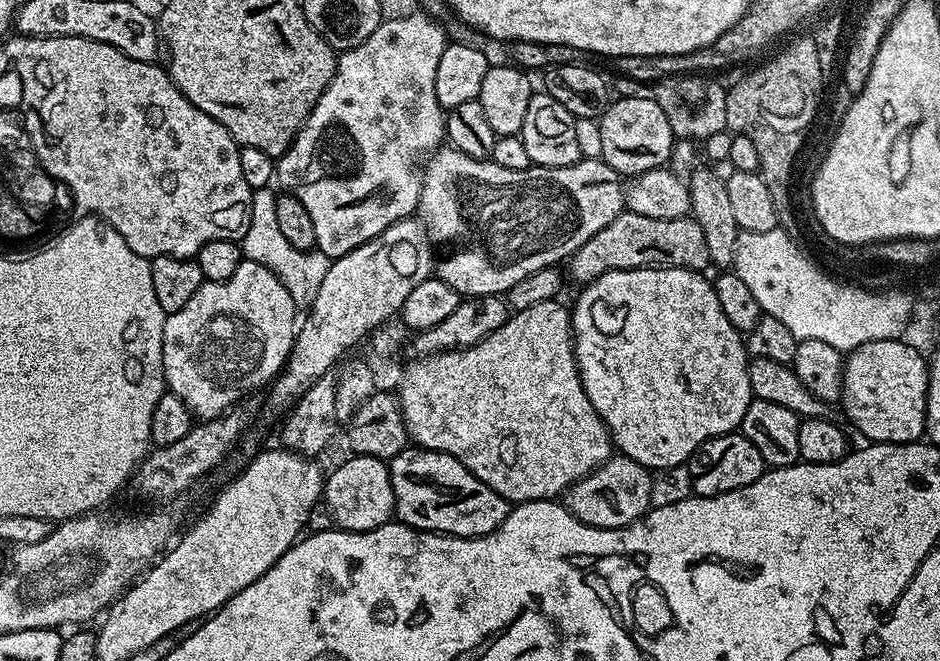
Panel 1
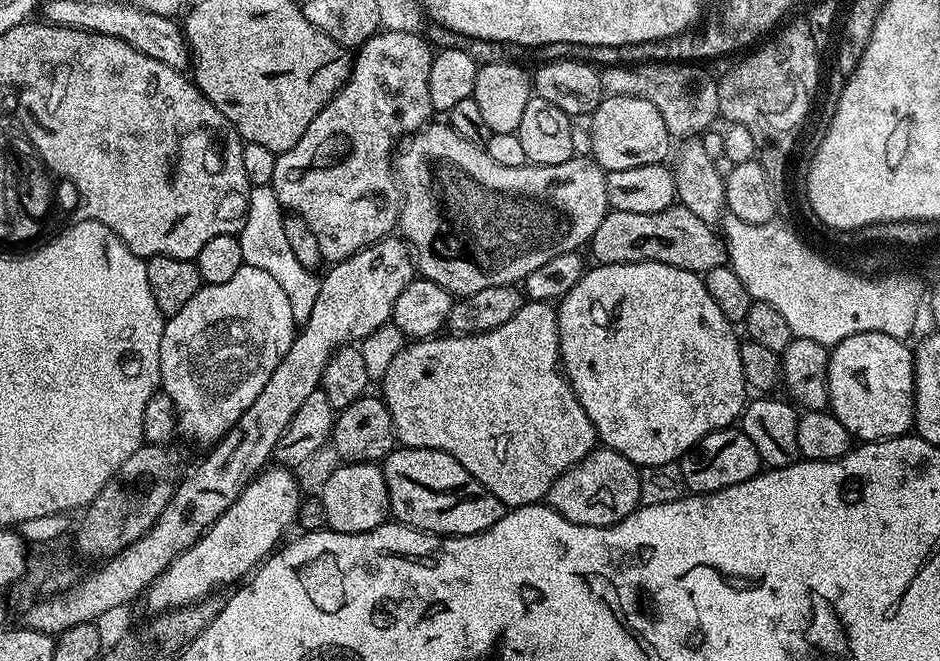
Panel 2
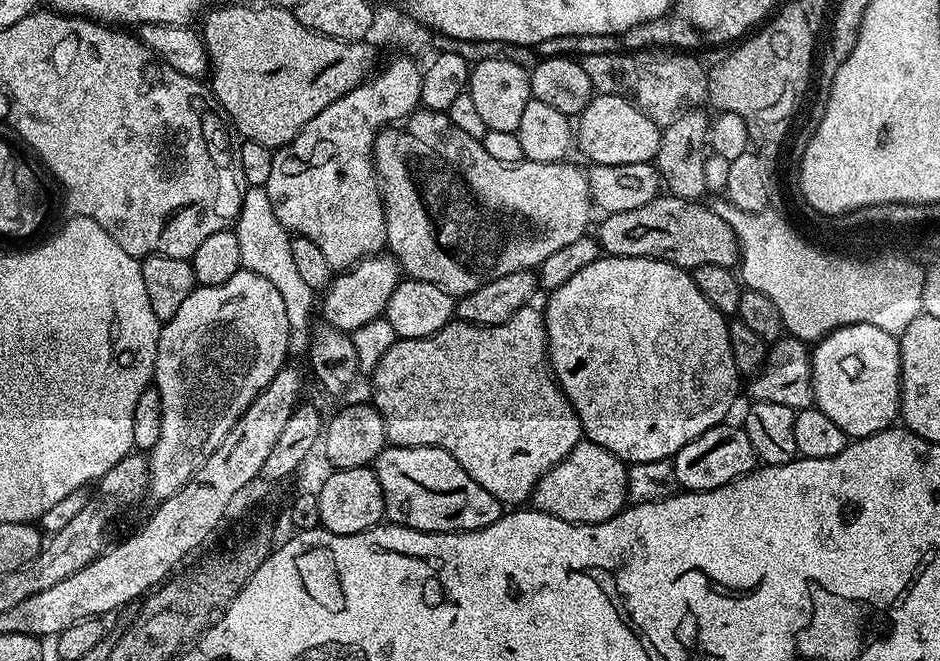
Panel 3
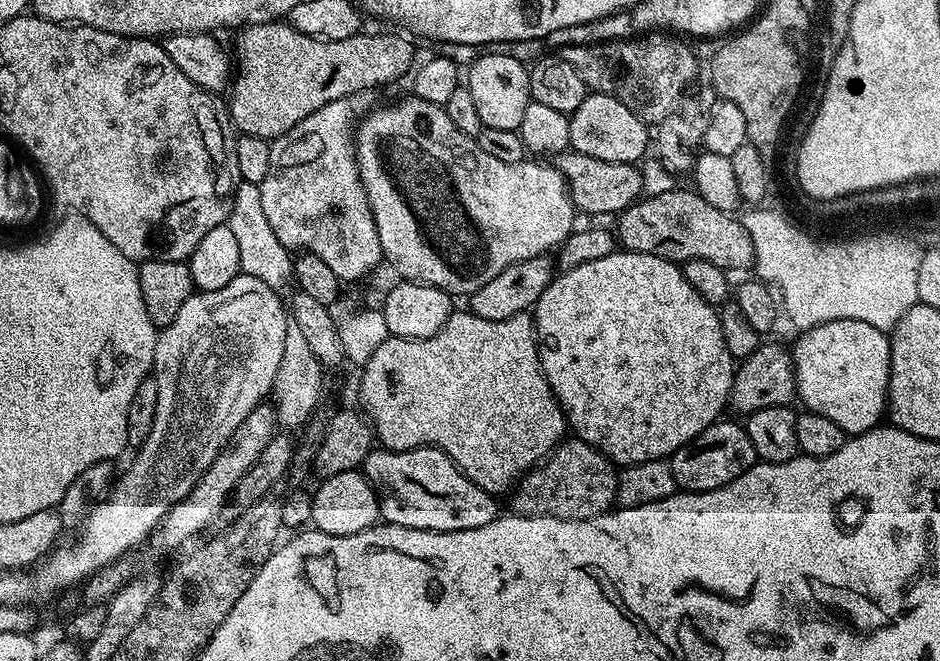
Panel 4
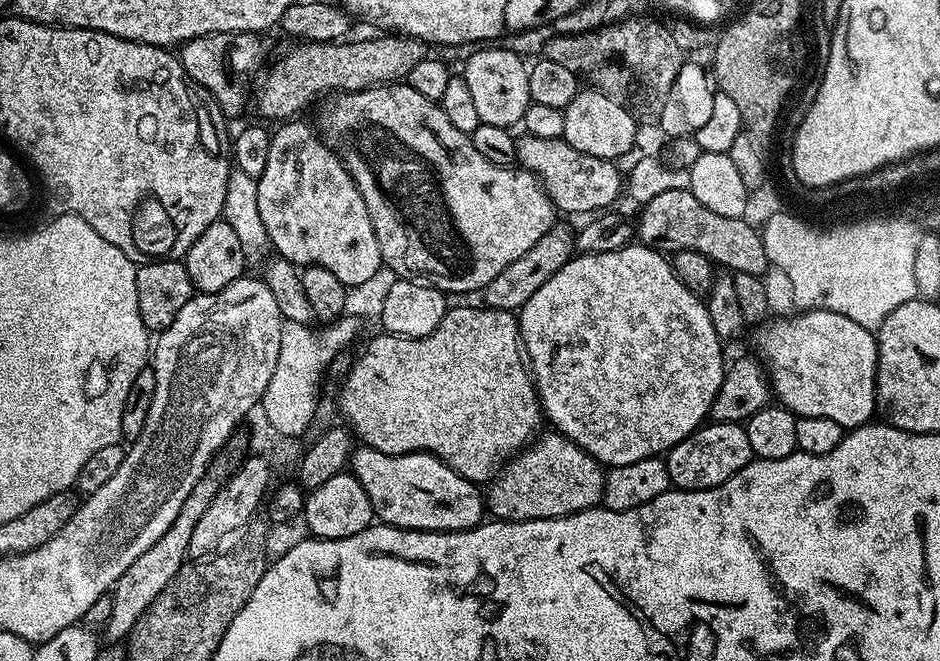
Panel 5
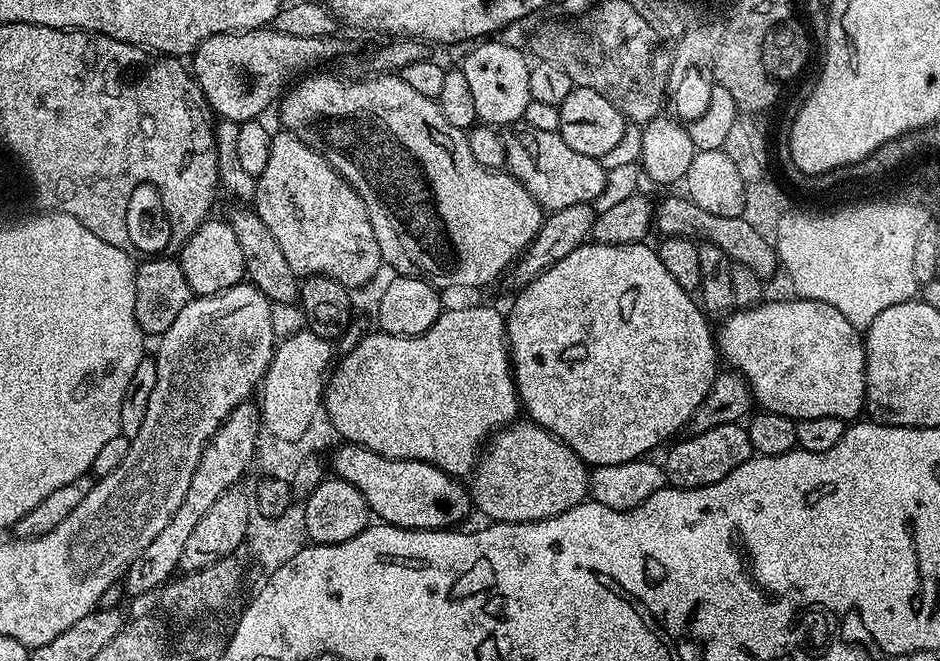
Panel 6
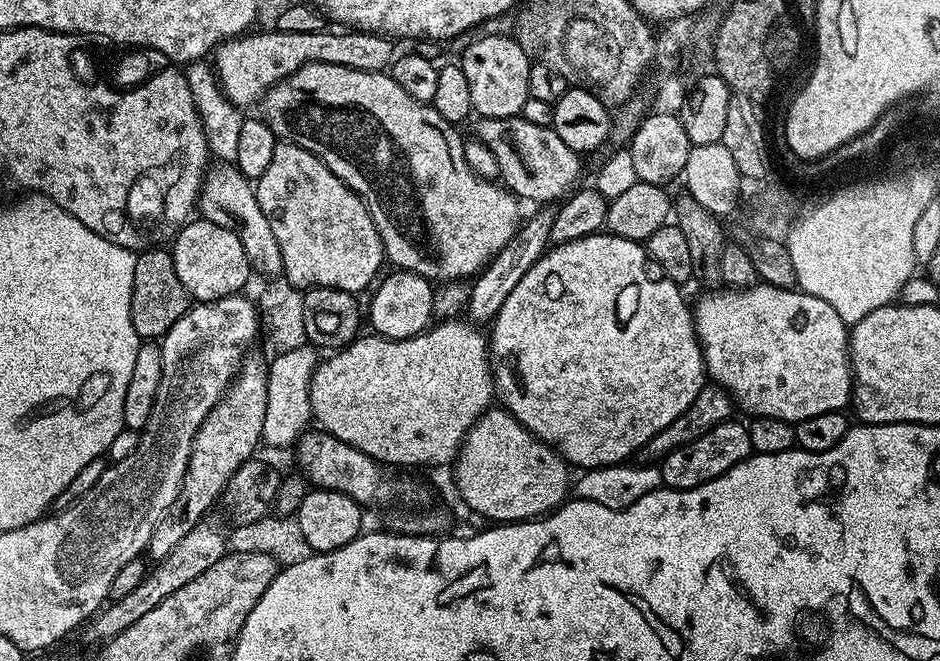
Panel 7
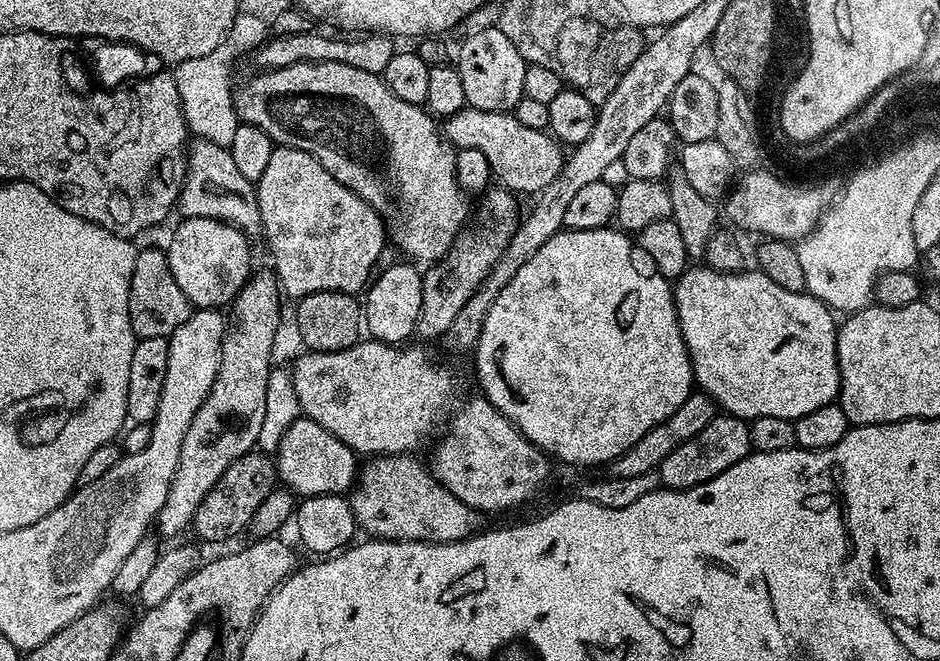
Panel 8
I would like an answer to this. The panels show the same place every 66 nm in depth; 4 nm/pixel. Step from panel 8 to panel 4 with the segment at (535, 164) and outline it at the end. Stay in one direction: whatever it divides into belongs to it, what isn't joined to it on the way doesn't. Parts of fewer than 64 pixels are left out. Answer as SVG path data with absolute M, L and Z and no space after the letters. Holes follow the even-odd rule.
M565 150L555 157L554 166L568 183L568 193L572 195L573 208L581 213L619 214L641 199L643 182L636 164L602 162L602 158L590 158L581 152Z

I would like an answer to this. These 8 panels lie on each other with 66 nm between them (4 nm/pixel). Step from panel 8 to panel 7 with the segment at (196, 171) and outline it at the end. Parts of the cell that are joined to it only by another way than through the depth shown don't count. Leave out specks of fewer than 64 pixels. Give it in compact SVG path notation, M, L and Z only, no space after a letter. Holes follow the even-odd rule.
M217 163L209 167L204 187L200 190L198 212L203 219L214 222L214 226L229 228L238 234L238 242L242 242L242 250L246 250L249 269L265 278L280 278L284 275L282 266L282 250L278 250L278 242L274 239L274 230L270 230L270 222L266 222L266 214L258 206L258 198L253 181L240 173L235 166Z

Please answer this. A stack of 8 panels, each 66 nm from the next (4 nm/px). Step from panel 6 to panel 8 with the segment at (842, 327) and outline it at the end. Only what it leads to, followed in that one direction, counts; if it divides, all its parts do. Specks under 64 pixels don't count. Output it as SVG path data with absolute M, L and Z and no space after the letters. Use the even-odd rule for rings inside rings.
M692 266L675 281L676 313L692 359L692 375L699 391L711 396L729 416L745 422L758 418L786 418L795 422L802 414L811 414L818 406L831 404L839 397L838 320L833 309L817 296L810 296L807 291L782 290L764 272L748 271L715 272L707 266Z

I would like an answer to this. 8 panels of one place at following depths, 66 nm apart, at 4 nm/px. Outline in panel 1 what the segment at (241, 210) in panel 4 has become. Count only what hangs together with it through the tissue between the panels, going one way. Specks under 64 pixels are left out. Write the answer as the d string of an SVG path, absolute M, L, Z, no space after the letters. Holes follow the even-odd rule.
M271 187L257 188L252 193L252 206L248 210L248 229L242 241L243 259L253 260L266 266L290 290L290 298L294 298L297 309L307 310L312 307L314 298L318 298L318 290L322 287L322 278L328 269L330 257L325 252L313 250L299 252L292 248L290 242L278 230L278 214L274 214L277 193Z

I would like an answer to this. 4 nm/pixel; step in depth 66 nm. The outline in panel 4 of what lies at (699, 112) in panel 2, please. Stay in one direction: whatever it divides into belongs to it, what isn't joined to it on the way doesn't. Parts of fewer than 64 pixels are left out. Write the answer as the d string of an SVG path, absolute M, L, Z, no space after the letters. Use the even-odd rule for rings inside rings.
M663 31L618 40L609 38L601 44L568 44L558 52L560 59L570 62L592 92L612 96L639 120L655 126L672 113L685 95L688 83L696 76L696 56L683 39Z

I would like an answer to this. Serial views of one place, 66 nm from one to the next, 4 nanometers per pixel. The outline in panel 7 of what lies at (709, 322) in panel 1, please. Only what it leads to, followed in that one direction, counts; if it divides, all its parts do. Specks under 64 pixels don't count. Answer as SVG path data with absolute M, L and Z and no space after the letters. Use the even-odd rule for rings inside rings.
M597 234L549 247L538 258L538 262L534 262L534 266L522 274L522 282L510 290L506 302L502 302L502 310L498 310L495 320L490 324L492 381L496 383L499 403L527 432L533 432L539 440L555 448L569 465L576 467L577 464L577 469L605 468L611 464L625 463L635 452L637 455L644 449L646 442L650 442L658 430L666 430L666 426L670 426L670 422L674 422L678 414L682 414L682 410L686 410L686 406L698 398L698 390L702 390L706 383L704 355L700 349L700 340L696 337L694 312L680 292L683 292L681 285L667 280L660 269L653 265L647 247L635 240Z

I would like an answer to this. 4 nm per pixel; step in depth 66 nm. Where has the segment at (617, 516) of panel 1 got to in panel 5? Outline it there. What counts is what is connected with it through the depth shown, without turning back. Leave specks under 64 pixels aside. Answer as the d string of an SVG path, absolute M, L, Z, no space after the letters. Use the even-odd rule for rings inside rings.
M548 430L545 436L537 435L528 447L521 448L487 485L486 508L497 520L549 520L569 516L587 508L597 507L603 501L605 475L605 465L598 463L561 432Z

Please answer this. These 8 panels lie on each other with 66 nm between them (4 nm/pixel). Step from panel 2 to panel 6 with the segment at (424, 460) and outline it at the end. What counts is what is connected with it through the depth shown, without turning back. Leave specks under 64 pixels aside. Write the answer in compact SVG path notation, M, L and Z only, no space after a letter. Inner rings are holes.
M347 442L341 443L339 445L341 448L337 447L335 451L331 453L332 456L332 464L330 460L330 468L334 471L335 479L344 480L350 486L354 486L358 491L362 494L362 498L366 498L366 502L368 503L368 511L371 513L373 517L377 521L383 522L385 524L393 524L394 526L398 526L399 528L414 528L417 530L448 530L453 526L460 526L464 519L468 516L468 511L471 513L473 511L474 505L472 502L472 497L470 495L469 489L467 487L464 488L463 483L457 482L453 477L449 476L447 472L444 472L440 468L435 468L432 464L427 464L426 462L418 462L417 460L395 460L394 458L386 458L382 454L374 454L374 450L366 450L362 446L358 446L357 444L349 444Z

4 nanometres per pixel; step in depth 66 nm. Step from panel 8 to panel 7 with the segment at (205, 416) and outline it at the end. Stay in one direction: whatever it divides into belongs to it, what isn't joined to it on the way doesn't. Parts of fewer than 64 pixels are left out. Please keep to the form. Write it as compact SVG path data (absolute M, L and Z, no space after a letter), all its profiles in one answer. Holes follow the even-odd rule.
M245 355L240 371L236 373L236 379L228 385L220 403L214 406L214 410L210 412L206 422L202 424L194 438L194 446L190 452L190 462L186 466L186 478L182 482L182 490L176 501L170 506L170 510L160 519L160 525L156 527L148 543L146 552L147 555L153 556L153 561L164 560L174 550L174 546L178 546L178 542L182 542L182 538L186 538L186 534L189 534L200 520L213 511L211 508L215 504L217 507L230 478L234 478L234 474L238 474L241 466L257 455L257 449L262 444L262 428L265 425L268 364L263 355L252 355Z

